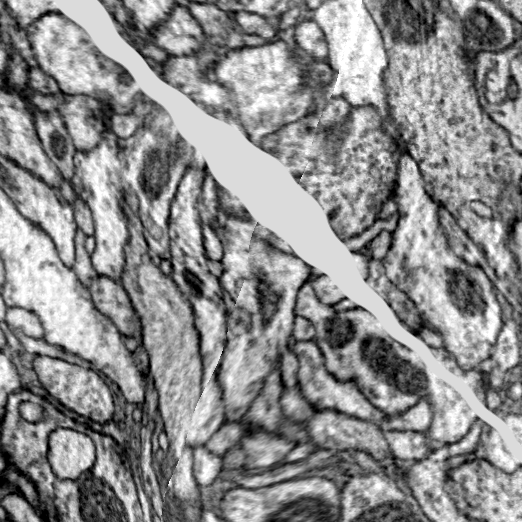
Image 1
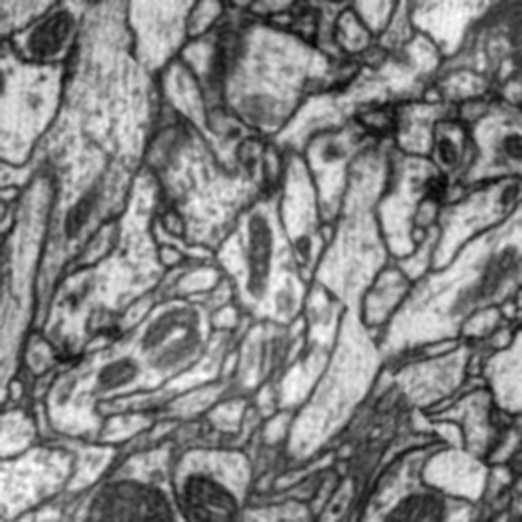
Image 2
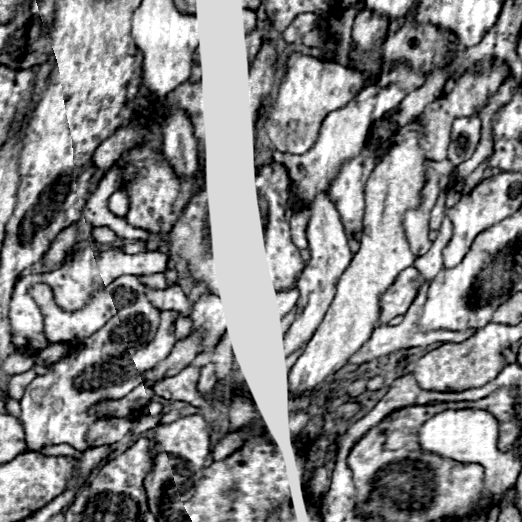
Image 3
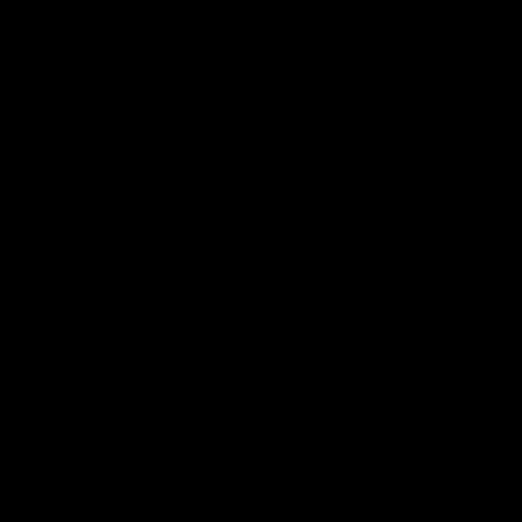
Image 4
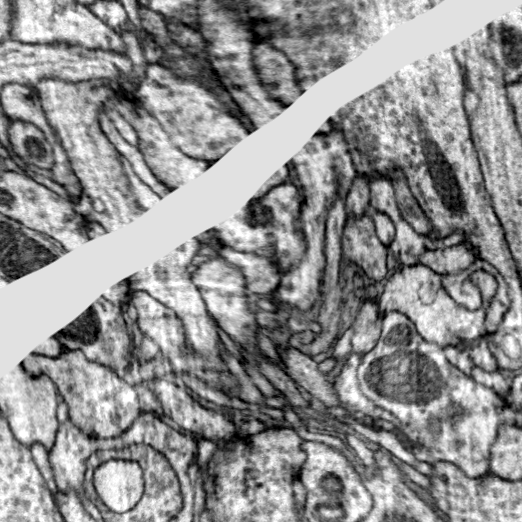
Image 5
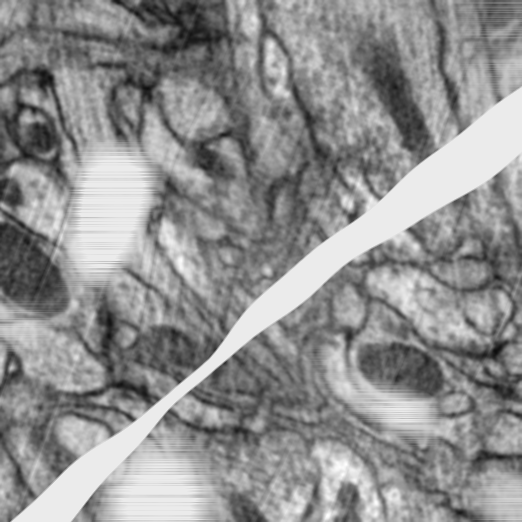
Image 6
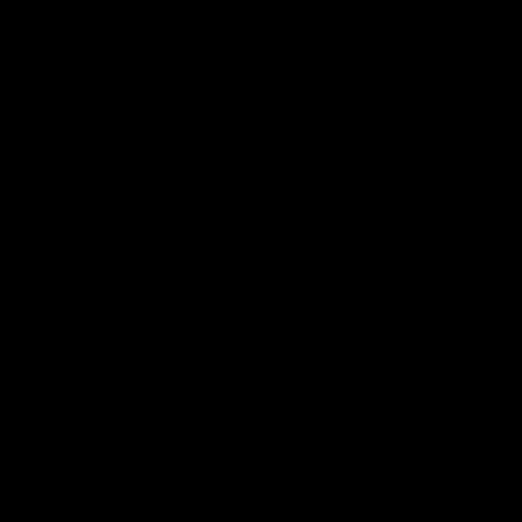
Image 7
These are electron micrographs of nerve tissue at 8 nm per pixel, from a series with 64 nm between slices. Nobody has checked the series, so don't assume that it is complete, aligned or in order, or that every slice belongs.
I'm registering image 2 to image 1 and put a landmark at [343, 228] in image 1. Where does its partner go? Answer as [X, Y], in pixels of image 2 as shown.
[214, 242]

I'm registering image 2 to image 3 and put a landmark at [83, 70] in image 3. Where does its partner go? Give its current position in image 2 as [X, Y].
[108, 84]

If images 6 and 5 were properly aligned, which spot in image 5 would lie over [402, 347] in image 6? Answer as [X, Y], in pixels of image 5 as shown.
[406, 353]

